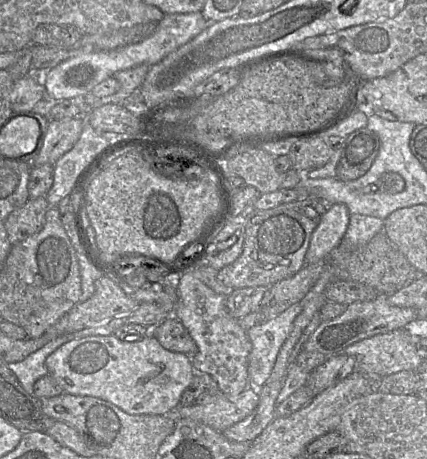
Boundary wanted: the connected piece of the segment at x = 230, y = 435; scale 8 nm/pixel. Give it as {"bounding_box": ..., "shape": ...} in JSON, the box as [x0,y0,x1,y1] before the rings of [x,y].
{"bounding_box":[222,379,283,442],"shape":[[[268,379],[267,383],[263,387],[258,388],[260,400],[256,409],[242,421],[235,423],[234,425],[224,430],[222,434],[232,441],[252,442],[276,417],[277,398],[282,387],[283,380],[269,381]]]}

